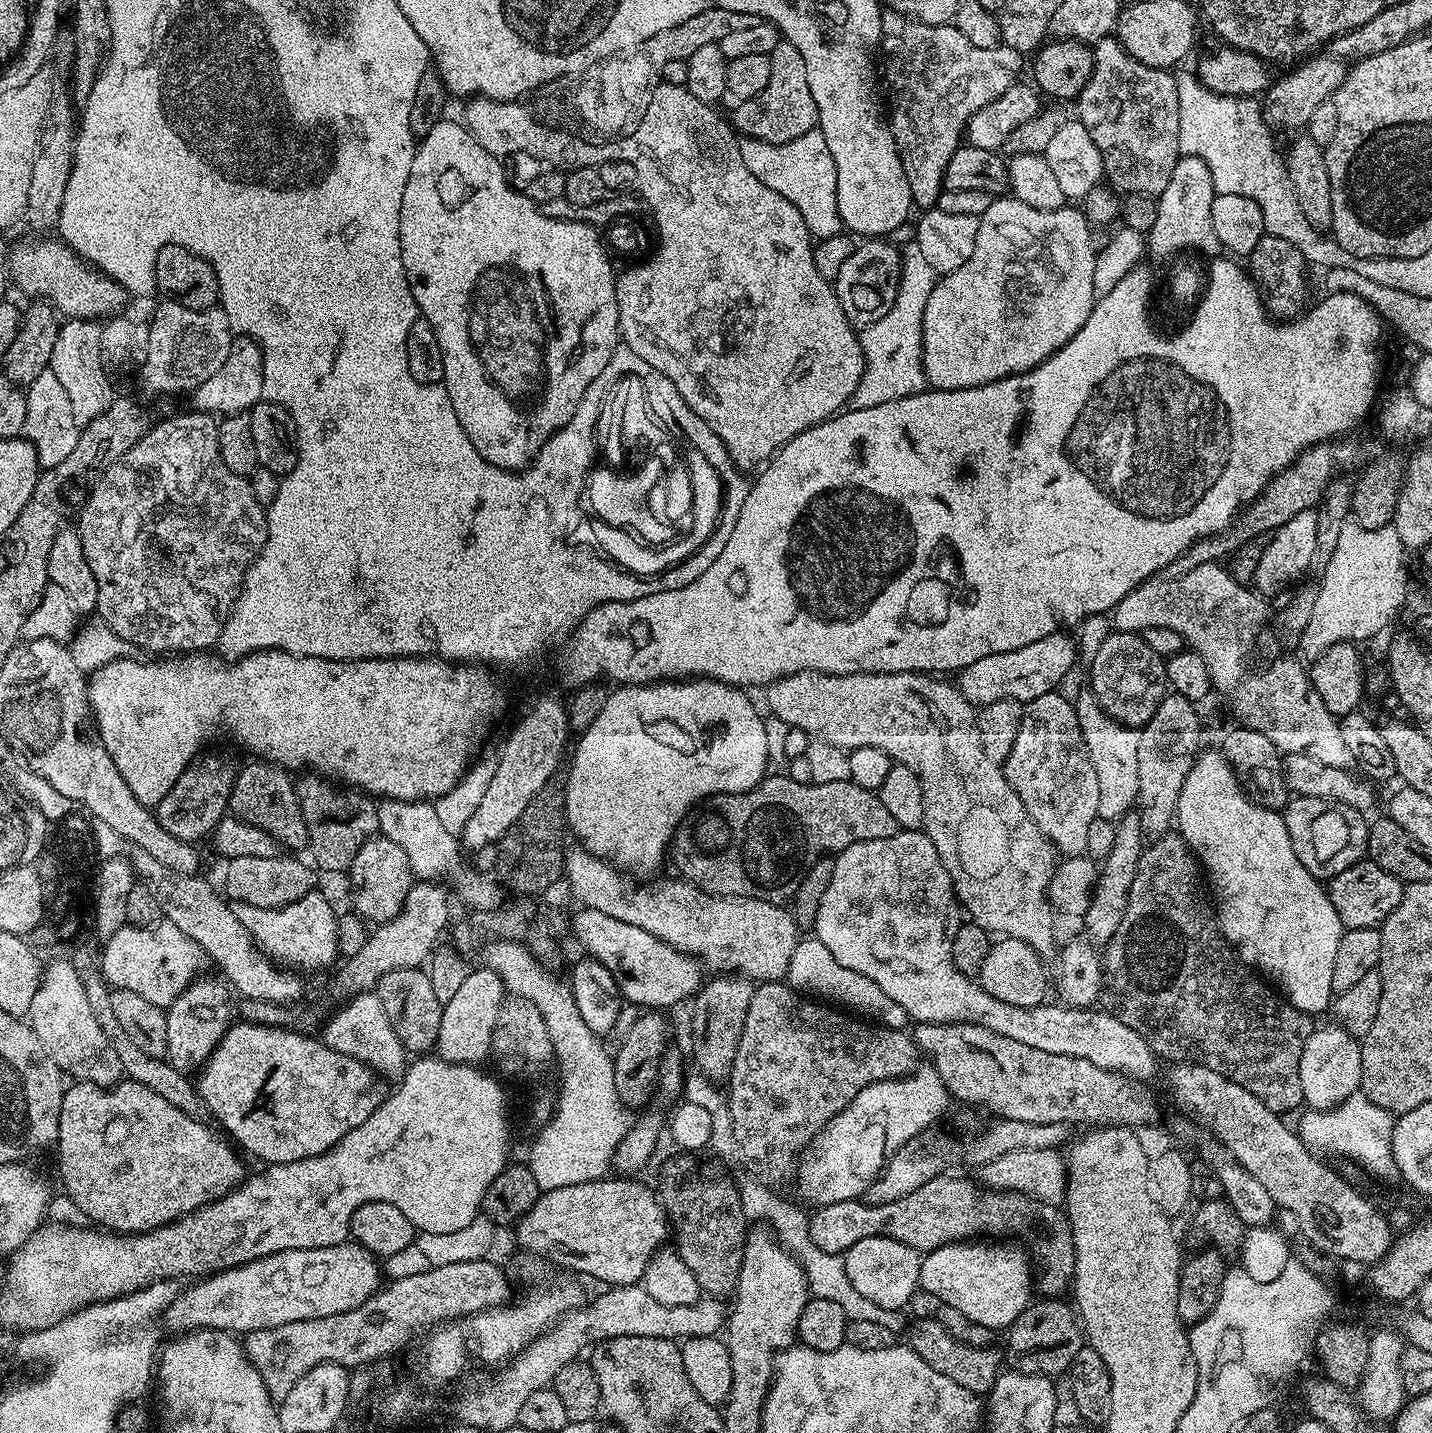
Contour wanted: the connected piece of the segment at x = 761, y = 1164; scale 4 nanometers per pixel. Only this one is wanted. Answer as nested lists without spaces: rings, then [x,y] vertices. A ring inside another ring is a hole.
[[[784,982],[761,983],[750,998],[750,1010],[730,1077],[729,1114],[742,1154],[742,1166],[769,1186],[777,1186],[787,1176],[789,1179],[804,1149],[866,1085],[907,1076],[918,1066],[916,1056],[916,1042],[907,1031],[873,1026],[853,1018],[847,1011],[817,1002]]]

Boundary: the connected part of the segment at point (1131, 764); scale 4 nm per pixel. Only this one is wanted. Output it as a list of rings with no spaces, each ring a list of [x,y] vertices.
[[[1084,682],[1073,697],[1075,714],[1078,715],[1079,728],[1083,732],[1094,772],[1098,779],[1098,818],[1116,821],[1136,803],[1139,794],[1138,782],[1138,742],[1140,733],[1135,728],[1118,723],[1102,710],[1094,698],[1089,683]]]

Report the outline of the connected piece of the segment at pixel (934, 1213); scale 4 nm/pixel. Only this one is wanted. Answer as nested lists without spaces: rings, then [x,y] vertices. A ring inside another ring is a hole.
[[[939,1174],[932,1180],[926,1182],[925,1185],[919,1186],[918,1190],[913,1193],[906,1194],[896,1201],[886,1202],[885,1204],[871,1204],[863,1199],[847,1200],[846,1202],[834,1202],[833,1204],[819,1205],[808,1217],[808,1236],[814,1242],[814,1246],[818,1246],[818,1250],[826,1250],[826,1254],[838,1256],[850,1250],[850,1246],[854,1246],[854,1242],[862,1242],[862,1238],[870,1238],[871,1236],[889,1236],[898,1242],[902,1242],[906,1246],[910,1246],[915,1252],[927,1254],[933,1252],[936,1248],[941,1248],[947,1244],[959,1244],[961,1242],[971,1241],[973,1238],[1016,1238],[1012,1236],[1021,1236],[1028,1243],[1027,1251],[1030,1253],[1031,1259],[1034,1261],[1035,1267],[1038,1269],[1038,1292],[1044,1298],[1060,1298],[1069,1291],[1072,1283],[1072,1277],[1076,1274],[1076,1247],[1074,1246],[1074,1238],[1072,1237],[1072,1224],[1068,1221],[1065,1209],[1055,1204],[1047,1204],[1046,1202],[1035,1200],[1033,1197],[1024,1196],[1018,1192],[1001,1192],[993,1191],[989,1187],[981,1186],[975,1179],[967,1180],[964,1176],[946,1176]]]

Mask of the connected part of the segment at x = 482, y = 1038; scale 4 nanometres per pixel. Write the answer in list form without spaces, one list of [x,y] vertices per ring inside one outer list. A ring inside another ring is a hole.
[[[483,966],[473,967],[463,979],[462,986],[451,996],[450,1001],[443,1003],[444,1010],[442,1012],[442,1022],[438,1031],[438,1038],[434,1047],[435,1055],[441,1060],[450,1062],[451,1064],[471,1064],[473,1066],[483,1065],[487,1056],[493,1055],[492,1039],[494,1038],[494,1030],[496,1023],[500,1017],[501,1011],[506,1003],[506,985],[502,982],[502,978],[498,978],[498,974],[494,974],[494,970]]]

